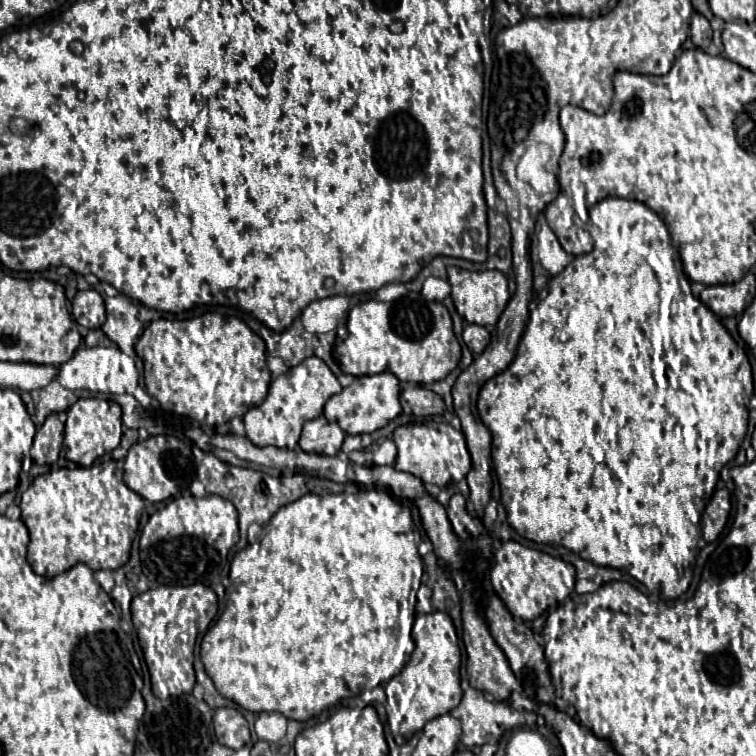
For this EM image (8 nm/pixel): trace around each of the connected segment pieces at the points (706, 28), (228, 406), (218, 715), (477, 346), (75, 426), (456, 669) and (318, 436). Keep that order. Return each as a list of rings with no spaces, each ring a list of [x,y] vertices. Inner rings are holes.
[[[694,12],[692,14],[690,34],[692,34],[692,42],[698,48],[702,48],[702,50],[708,50],[708,46],[712,44],[712,28],[710,28],[710,22],[700,12]]]
[[[206,312],[190,320],[154,320],[136,342],[136,352],[144,362],[146,392],[172,414],[186,414],[208,426],[226,424],[234,416],[244,416],[250,408],[260,406],[268,394],[272,374],[266,368],[266,344],[240,318]]]
[[[216,708],[214,730],[220,744],[228,748],[242,748],[250,744],[250,730],[246,718],[236,708]]]
[[[468,324],[468,326],[464,328],[462,338],[464,338],[466,346],[470,348],[470,352],[472,352],[474,356],[480,356],[480,352],[482,352],[482,350],[490,344],[490,340],[492,340],[488,328],[478,326],[478,324]]]
[[[80,398],[76,404],[68,408],[64,434],[64,448],[68,460],[80,466],[92,466],[96,458],[100,458],[106,452],[112,452],[120,444],[120,436],[122,436],[122,410],[116,402],[104,398]]]
[[[446,612],[419,615],[413,624],[412,638],[416,644],[412,658],[400,674],[394,676],[384,688],[389,728],[393,735],[401,734],[406,739],[412,738],[414,732],[422,730],[424,724],[434,720],[436,716],[448,714],[462,700],[462,688],[460,688],[462,654],[452,618]]]
[[[320,416],[320,418],[308,420],[308,424],[304,424],[304,430],[302,430],[298,446],[306,454],[336,456],[340,452],[344,436],[346,434],[336,424],[328,422],[324,416]]]

